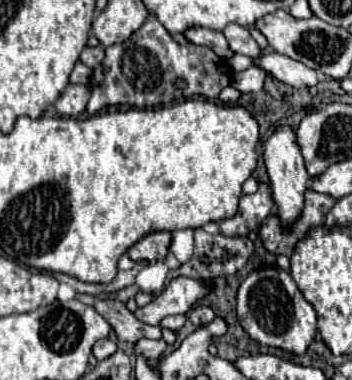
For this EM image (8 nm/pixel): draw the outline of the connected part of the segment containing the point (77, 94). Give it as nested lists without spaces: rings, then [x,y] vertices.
[[[69,84],[67,90],[61,94],[61,98],[55,102],[55,110],[61,116],[79,116],[79,114],[85,112],[89,94],[91,94],[89,86]]]

